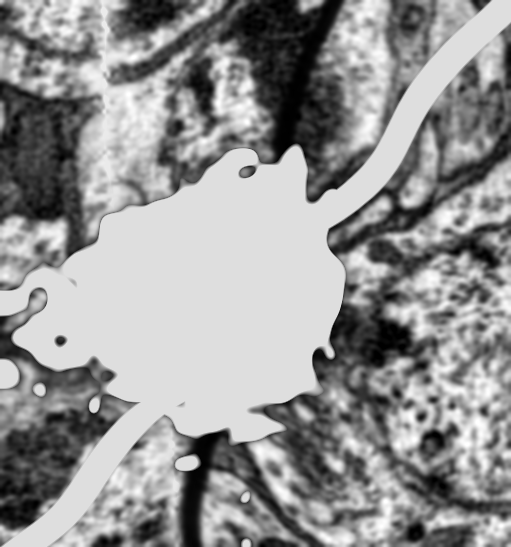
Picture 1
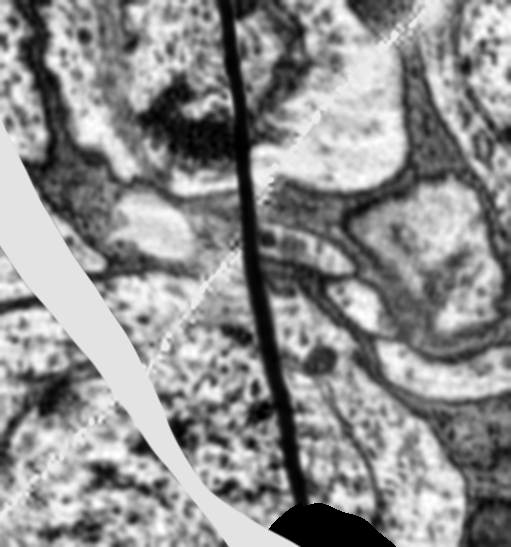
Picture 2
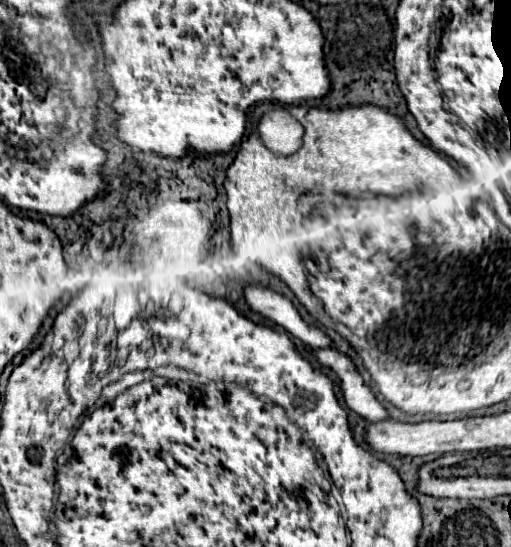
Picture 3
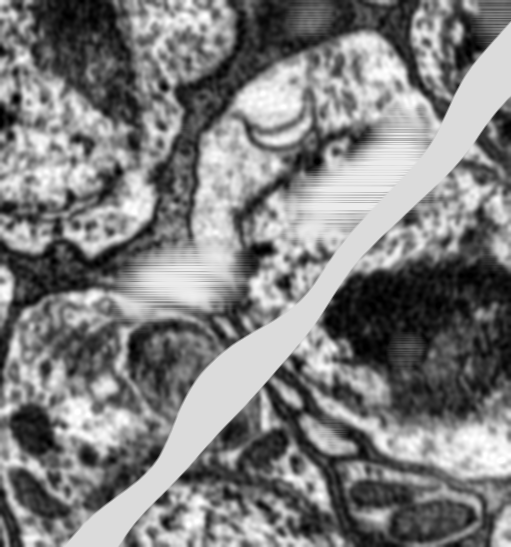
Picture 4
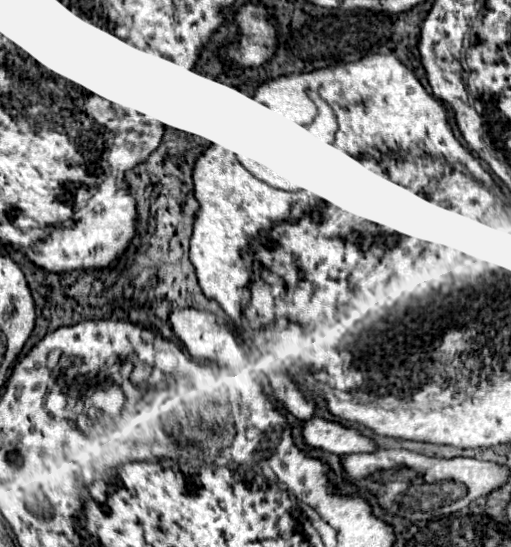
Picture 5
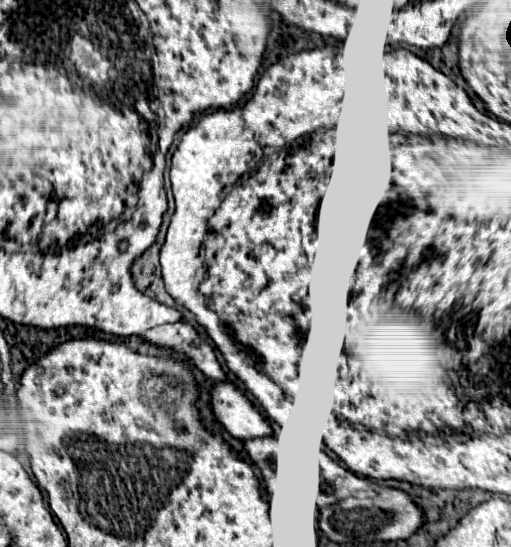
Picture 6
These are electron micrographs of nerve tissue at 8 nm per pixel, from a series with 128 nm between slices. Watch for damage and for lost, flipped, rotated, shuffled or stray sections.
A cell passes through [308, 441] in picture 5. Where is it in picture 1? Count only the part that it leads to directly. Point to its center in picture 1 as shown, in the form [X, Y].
[418, 190]

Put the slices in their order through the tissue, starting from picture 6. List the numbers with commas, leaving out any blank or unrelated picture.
6, 4, 5, 1, 3, 2

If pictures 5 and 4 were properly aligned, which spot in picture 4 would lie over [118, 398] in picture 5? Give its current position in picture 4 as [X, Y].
[115, 344]

